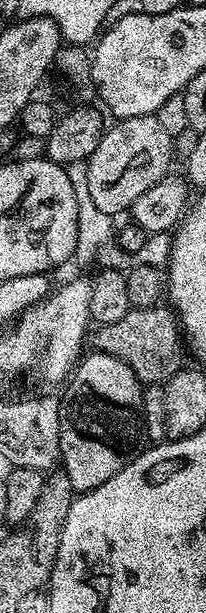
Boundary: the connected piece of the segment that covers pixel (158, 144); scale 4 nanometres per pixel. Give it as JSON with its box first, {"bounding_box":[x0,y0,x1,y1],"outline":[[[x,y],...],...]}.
{"bounding_box":[84,114,172,217],"outline":[[[157,114],[128,117],[117,120],[113,125],[115,127],[107,126],[103,130],[100,145],[96,145],[96,149],[84,164],[84,170],[86,170],[84,191],[92,197],[92,205],[96,205],[96,209],[100,209],[105,215],[117,217],[121,211],[122,214],[129,212],[130,206],[134,204],[136,197],[140,197],[140,193],[152,189],[156,181],[167,178],[169,171],[166,170],[170,167],[170,161],[172,162],[172,137],[168,129],[160,125]]]}

